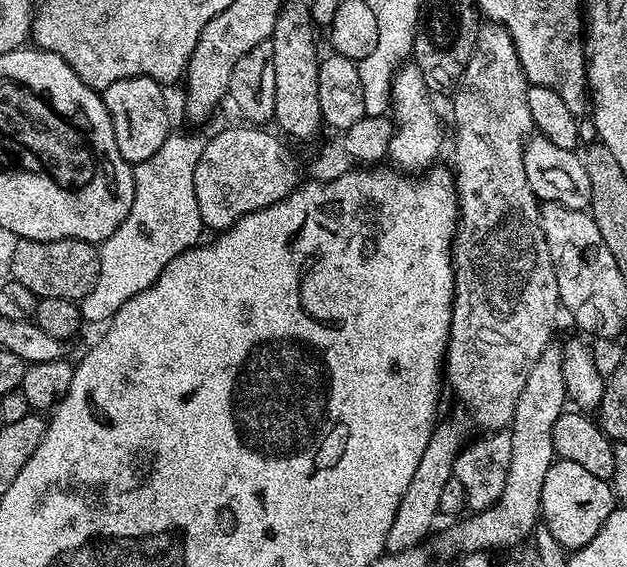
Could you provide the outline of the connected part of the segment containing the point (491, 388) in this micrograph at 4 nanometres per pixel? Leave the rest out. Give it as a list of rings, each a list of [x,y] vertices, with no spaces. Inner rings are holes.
[[[487,21],[479,25],[476,44],[472,52],[472,60],[468,60],[468,68],[464,68],[461,80],[458,81],[454,94],[454,188],[458,191],[458,227],[450,247],[450,259],[454,262],[454,303],[452,304],[452,324],[450,325],[450,343],[446,346],[446,361],[444,363],[444,378],[454,389],[456,397],[462,401],[464,409],[470,413],[470,418],[479,426],[482,432],[498,432],[509,427],[514,421],[516,400],[520,400],[520,392],[524,392],[524,384],[528,380],[528,372],[532,372],[532,364],[540,360],[540,352],[551,345],[554,334],[554,321],[560,315],[560,303],[557,288],[556,272],[553,268],[552,256],[549,255],[548,243],[545,240],[544,229],[541,228],[539,199],[529,187],[528,178],[524,172],[524,152],[527,139],[534,130],[534,121],[528,112],[528,83],[526,74],[518,59],[512,36],[503,26]]]

